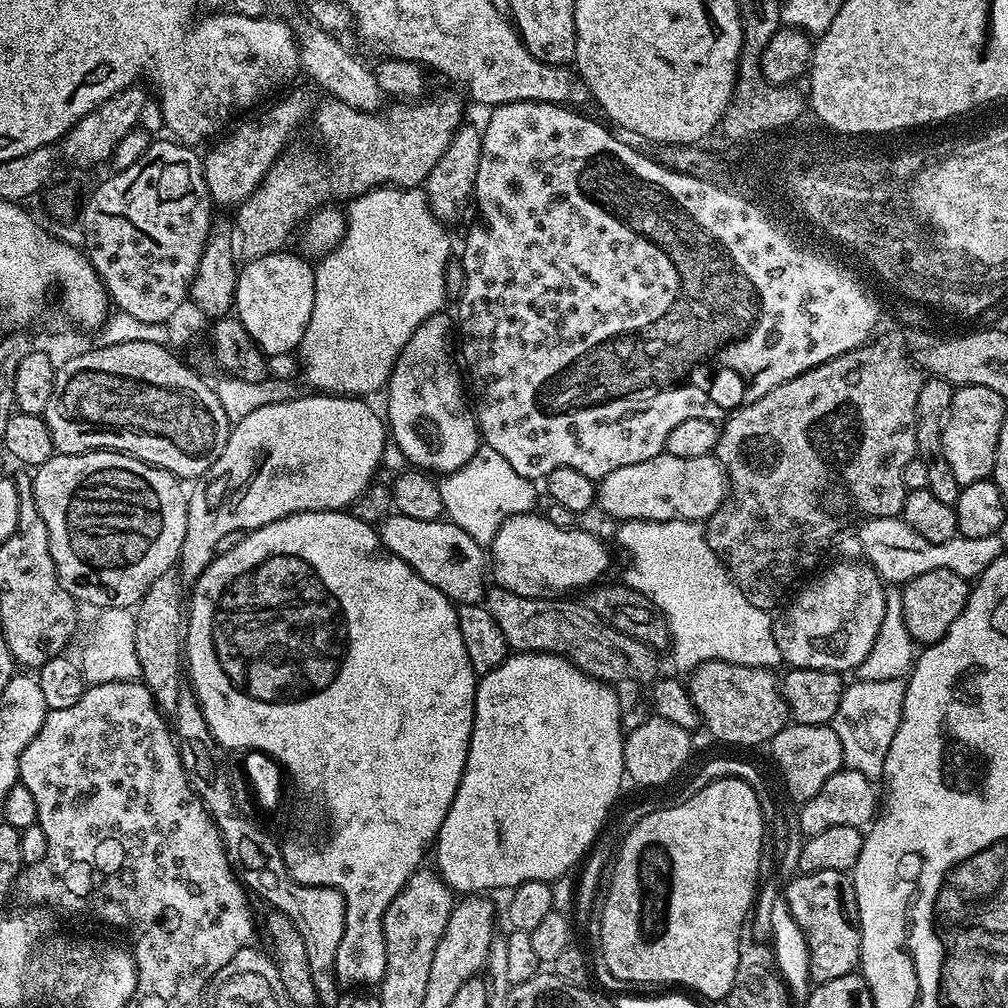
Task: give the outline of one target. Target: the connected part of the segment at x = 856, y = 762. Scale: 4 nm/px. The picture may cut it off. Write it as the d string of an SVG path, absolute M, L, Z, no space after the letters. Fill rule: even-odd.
M856 678L852 682L845 687L842 702L838 702L838 710L830 726L834 734L838 734L838 742L842 742L843 767L858 770L858 774L866 774L870 778L880 778L884 774L886 750L890 750L890 742L894 742L894 734L898 734L898 726L902 722L908 685L903 679L862 681Z

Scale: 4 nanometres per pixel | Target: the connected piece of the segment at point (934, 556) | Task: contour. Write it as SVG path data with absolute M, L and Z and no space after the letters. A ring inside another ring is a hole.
M873 516L863 523L858 530L863 559L889 585L903 586L918 578L918 574L930 570L954 570L954 574L959 576L975 578L982 575L986 566L990 566L990 562L994 562L994 558L998 558L1006 548L999 535L966 538L958 534L950 538L950 542L926 542L926 538L914 534L900 516Z

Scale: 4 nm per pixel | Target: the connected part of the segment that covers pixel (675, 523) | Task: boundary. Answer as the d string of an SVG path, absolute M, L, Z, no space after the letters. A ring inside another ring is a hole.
M625 520L618 528L619 542L632 555L632 565L625 570L624 576L622 576L623 583L636 592L641 592L642 595L648 597L652 601L653 606L666 618L670 637L670 653L672 652L672 660L678 667L691 670L711 660L725 660L731 664L745 664L746 666L754 666L755 668L773 667L772 656L774 660L774 653L776 652L776 643L774 642L774 634L772 633L773 617L765 609L751 604L746 598L746 594L742 594L739 586L732 581L732 577L728 575L728 570L724 567L724 563L714 554L714 550L710 550L706 528L703 523L695 520L668 520L665 524L657 520Z

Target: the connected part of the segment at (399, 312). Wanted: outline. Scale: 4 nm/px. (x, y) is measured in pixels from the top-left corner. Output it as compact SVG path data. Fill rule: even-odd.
M375 188L373 192L367 192L360 196L364 202L364 240L356 240L352 244L352 252L339 252L334 249L332 253L325 255L319 261L318 268L321 273L328 272L328 280L318 278L314 282L314 310L310 310L310 322L306 326L306 334L302 334L302 342L298 349L298 359L302 365L302 380L313 384L313 389L324 394L347 394L353 398L367 397L367 392L381 391L382 386L387 385L390 374L396 365L398 354L402 354L402 346L410 342L414 330L426 322L435 312L445 307L446 301L446 269L450 263L448 255L452 252L452 244L448 241L449 229L441 224L440 220L428 204L428 197L420 188Z

